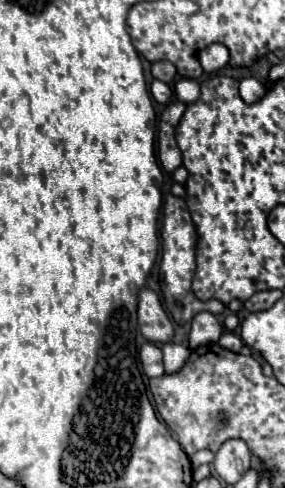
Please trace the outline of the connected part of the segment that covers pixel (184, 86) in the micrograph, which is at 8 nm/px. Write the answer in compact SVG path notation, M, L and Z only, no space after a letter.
M179 79L175 83L175 95L183 103L191 103L199 99L199 83L195 79Z

